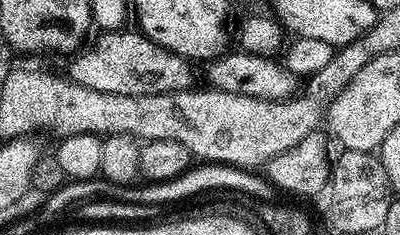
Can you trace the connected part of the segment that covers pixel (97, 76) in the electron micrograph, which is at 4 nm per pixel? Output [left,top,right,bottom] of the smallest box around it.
[69,29,192,95]

